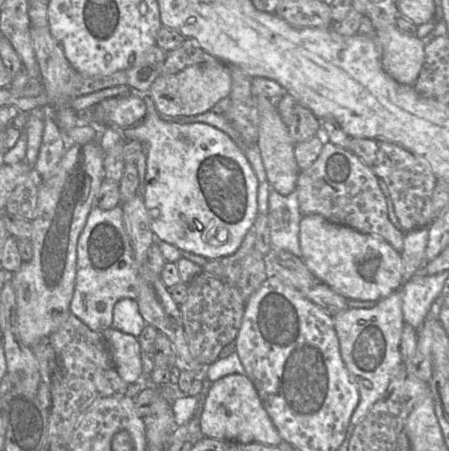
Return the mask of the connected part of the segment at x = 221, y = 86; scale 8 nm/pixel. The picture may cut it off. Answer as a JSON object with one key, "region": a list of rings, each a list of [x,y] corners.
{"region":[[[216,60],[187,67],[177,74],[161,75],[143,95],[152,100],[160,116],[196,116],[211,111],[220,99],[229,96],[231,84],[231,74],[227,65]]]}

